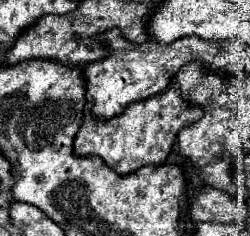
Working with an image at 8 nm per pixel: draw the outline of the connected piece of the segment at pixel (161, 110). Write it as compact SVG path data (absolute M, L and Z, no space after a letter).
M168 88L162 94L136 102L134 106L126 108L126 112L114 116L108 122L94 120L90 112L86 112L84 122L74 138L74 154L76 156L100 156L104 162L114 160L112 168L120 176L132 174L142 166L148 164L162 164L174 144L176 132L184 126L190 126L202 117L203 110L192 108L180 102L180 94L176 88Z

